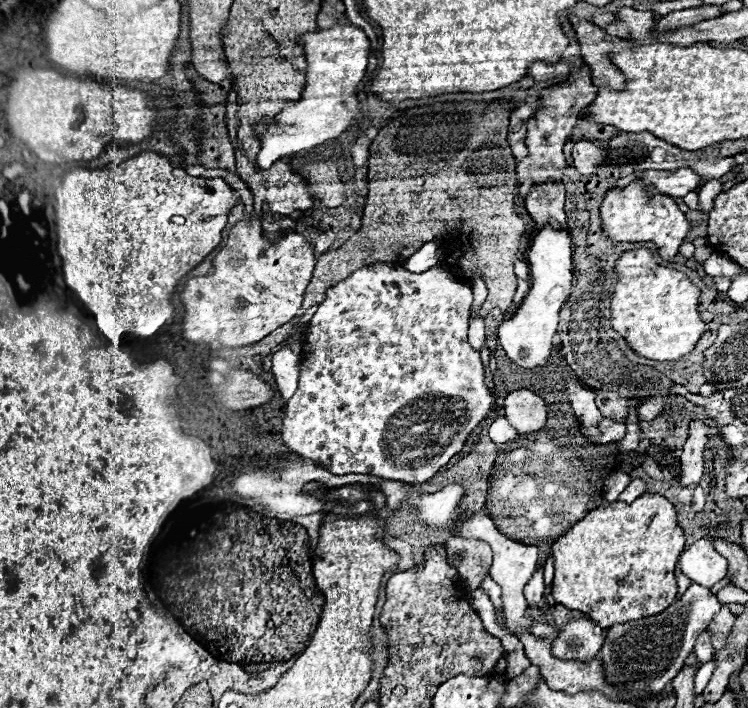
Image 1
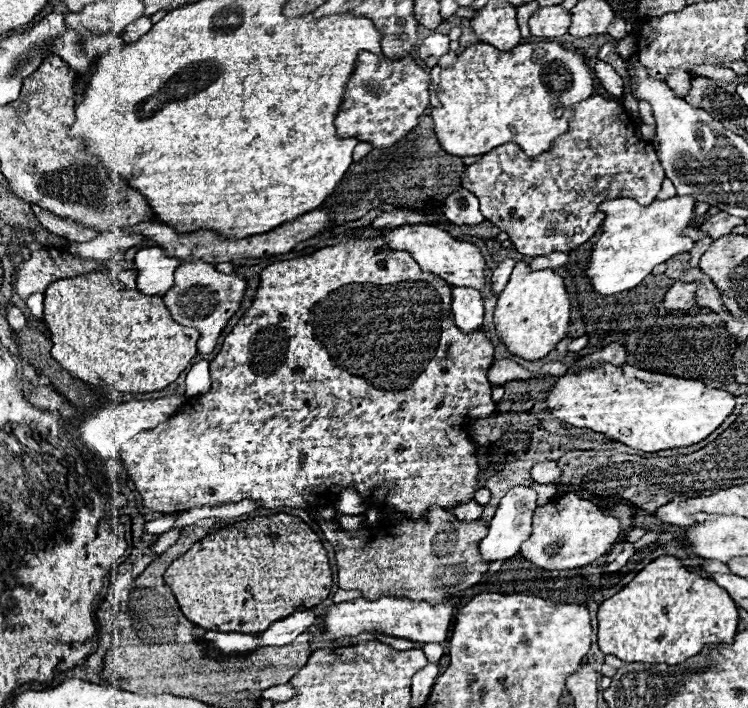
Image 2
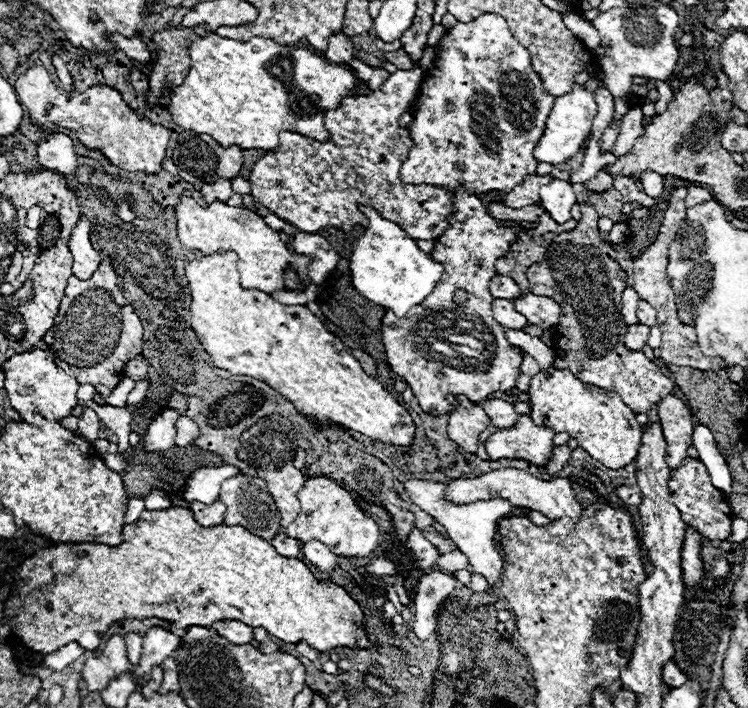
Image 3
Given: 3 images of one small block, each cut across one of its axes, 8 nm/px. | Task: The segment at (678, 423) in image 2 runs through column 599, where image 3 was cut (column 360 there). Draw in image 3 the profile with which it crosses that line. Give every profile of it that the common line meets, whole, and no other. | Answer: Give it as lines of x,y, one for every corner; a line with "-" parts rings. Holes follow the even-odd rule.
226,252
210,254
186,264
186,276
192,290
192,329
202,342
204,350
210,354
212,364
228,370
230,374
264,380
280,394
284,394
290,402
294,402
300,412
314,416
322,424
350,428
374,440
396,446
410,446
416,430
412,416
402,408
400,402
392,398
390,392
382,388
376,378
370,378
360,368
360,362
350,354
350,348
344,346
340,338
330,334
306,306
286,306
264,292
244,290
240,286
236,260
236,252

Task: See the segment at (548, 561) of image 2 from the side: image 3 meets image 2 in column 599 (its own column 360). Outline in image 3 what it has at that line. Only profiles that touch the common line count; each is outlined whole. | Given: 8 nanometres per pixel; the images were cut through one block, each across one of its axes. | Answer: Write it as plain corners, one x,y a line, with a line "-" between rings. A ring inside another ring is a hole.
318,476
308,478
304,488
298,492
298,500
302,506
302,512
294,524
286,528
286,536
298,540
298,542
310,542
320,540
334,552
336,556
346,558
368,558
380,544
380,528
378,524
356,504
356,500
350,496
350,492
340,486
336,480

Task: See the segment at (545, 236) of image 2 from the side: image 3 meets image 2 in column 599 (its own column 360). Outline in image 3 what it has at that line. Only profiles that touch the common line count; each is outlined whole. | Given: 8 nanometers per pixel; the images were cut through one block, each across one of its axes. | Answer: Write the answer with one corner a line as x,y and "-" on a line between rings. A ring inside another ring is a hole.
414,66
412,70
398,70
390,74
382,88
370,96
348,96
342,100
342,108
326,112
326,128
330,128
328,142
316,142
312,138
304,138
302,134
282,132
278,148
266,152
252,168
250,186
254,200
264,204
272,214
284,218
298,230
310,234
320,232
322,228
338,228
346,234
352,232
354,226
366,228
368,218
364,212
360,212
358,206
372,206
380,216
386,216
386,220
402,224
402,228
406,228
414,240
438,240
450,228
454,196
444,186
416,186
400,182
400,168
406,162
414,140
408,130
400,128
398,120
416,98
422,78
424,70
420,66

